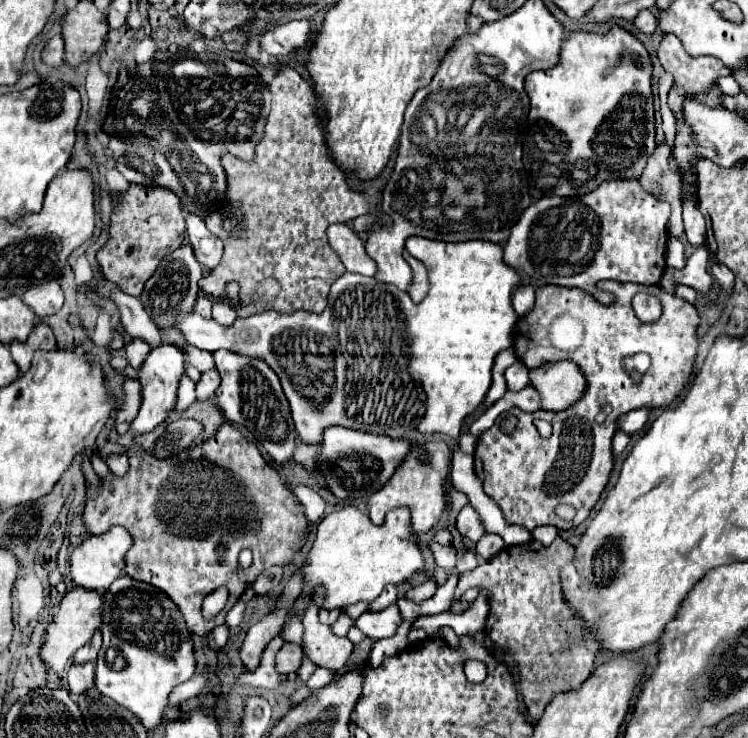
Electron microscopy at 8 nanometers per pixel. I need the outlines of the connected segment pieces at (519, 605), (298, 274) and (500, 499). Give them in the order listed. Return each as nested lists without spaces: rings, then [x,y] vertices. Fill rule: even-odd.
[[[557,537],[551,545],[529,541],[523,545],[505,547],[499,555],[483,561],[477,569],[459,577],[454,600],[459,600],[469,587],[489,593],[489,615],[485,633],[499,647],[499,651],[513,659],[519,669],[521,697],[537,721],[545,705],[559,693],[579,687],[593,671],[599,641],[577,617],[575,607],[563,597],[561,567],[571,563],[575,547]],[[563,639],[567,643],[563,643]],[[573,641],[573,643],[569,643]]]
[[[281,69],[277,73],[277,77],[273,79],[273,83],[269,85],[271,93],[273,93],[273,103],[271,103],[271,113],[269,113],[269,121],[267,121],[267,127],[265,127],[265,135],[255,151],[255,161],[253,163],[245,163],[245,161],[239,161],[235,159],[233,155],[223,155],[223,167],[227,171],[227,181],[229,181],[229,189],[227,189],[227,203],[221,211],[215,211],[207,217],[205,225],[207,229],[217,235],[223,245],[225,245],[225,253],[223,253],[223,259],[221,263],[209,271],[199,283],[201,283],[201,289],[207,293],[207,295],[223,295],[223,289],[225,289],[225,283],[227,281],[237,281],[241,285],[241,303],[237,307],[237,315],[251,315],[251,313],[259,313],[259,311],[267,311],[267,309],[275,309],[279,313],[283,311],[297,311],[297,309],[305,309],[305,311],[315,311],[315,313],[321,313],[327,305],[327,293],[329,293],[329,287],[337,281],[339,275],[345,273],[345,265],[339,261],[337,253],[331,249],[329,241],[327,241],[327,227],[333,225],[333,223],[343,223],[343,221],[351,221],[359,215],[367,215],[369,213],[369,201],[363,197],[361,191],[353,189],[347,185],[345,181],[345,175],[341,171],[341,167],[337,167],[331,151],[327,149],[327,137],[325,137],[325,119],[323,115],[317,115],[317,105],[319,105],[319,97],[315,95],[315,89],[313,85],[309,85],[295,69]]]
[[[599,281],[597,283],[599,291],[609,291],[615,295],[615,301],[611,305],[603,305],[599,303],[593,295],[585,293],[583,289],[575,289],[575,287],[557,287],[557,285],[545,285],[541,289],[537,289],[537,299],[535,299],[535,307],[531,313],[527,313],[525,317],[521,317],[517,321],[517,327],[513,331],[513,347],[517,357],[531,369],[543,365],[543,363],[551,363],[551,361],[561,361],[561,359],[571,359],[573,363],[577,363],[581,367],[581,371],[587,377],[587,391],[585,395],[579,399],[579,403],[571,405],[565,411],[535,411],[535,413],[525,413],[517,407],[505,411],[499,415],[499,419],[495,421],[495,425],[487,431],[483,431],[477,439],[477,449],[475,449],[475,473],[483,483],[485,493],[499,505],[499,509],[503,511],[503,517],[507,523],[515,523],[515,525],[523,525],[525,529],[533,531],[539,525],[553,525],[561,531],[571,529],[581,525],[587,515],[591,513],[591,509],[595,507],[595,503],[601,497],[601,491],[605,489],[607,481],[609,481],[609,473],[613,469],[613,455],[611,455],[611,437],[615,433],[615,421],[619,419],[619,415],[629,413],[633,409],[655,409],[655,407],[667,407],[685,387],[685,383],[691,377],[691,367],[693,367],[693,359],[697,353],[697,325],[699,325],[699,315],[695,305],[669,295],[665,291],[661,291],[657,285],[637,285],[637,283],[619,283],[619,281]],[[639,291],[647,291],[649,295],[655,295],[661,305],[663,305],[663,313],[657,321],[653,323],[643,323],[635,317],[633,307],[631,307],[631,299],[635,293]],[[563,313],[569,313],[571,317],[579,319],[585,327],[583,327],[583,343],[579,349],[575,351],[561,351],[557,347],[551,345],[549,339],[549,327],[551,321]],[[633,353],[647,353],[651,355],[651,367],[647,369],[647,373],[643,373],[641,381],[633,381],[633,377],[629,373],[625,373],[623,369],[623,357],[625,355],[633,355]],[[505,417],[517,417],[519,425],[517,429],[507,435],[501,431],[499,423]],[[543,419],[549,421],[553,427],[551,437],[541,437],[535,421]],[[559,505],[571,505],[575,507],[575,517],[571,521],[565,521],[557,515],[557,507]]]

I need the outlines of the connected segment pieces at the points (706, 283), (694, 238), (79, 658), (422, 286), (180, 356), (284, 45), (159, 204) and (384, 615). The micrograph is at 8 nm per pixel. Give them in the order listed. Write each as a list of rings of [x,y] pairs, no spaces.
[[[699,247],[699,251],[693,251],[693,255],[687,259],[687,263],[685,263],[683,269],[678,270],[667,266],[661,277],[661,281],[657,285],[661,285],[665,291],[674,294],[677,283],[683,283],[683,285],[693,287],[697,291],[709,293],[713,299],[717,299],[711,293],[713,279],[711,279],[709,271],[707,271],[707,263],[709,263],[709,251],[705,251],[703,247]]]
[[[683,201],[683,221],[685,221],[685,235],[693,245],[703,245],[705,241],[705,219],[701,211],[697,211],[697,203]]]
[[[101,631],[95,633],[95,639],[91,639],[91,643],[87,643],[87,647],[81,647],[75,653],[75,665],[85,665],[89,661],[95,661],[101,649]]]
[[[406,249],[403,251],[403,256],[406,256],[406,261],[413,271],[413,283],[408,293],[414,303],[420,303],[429,290],[428,271],[425,265],[412,257]]]
[[[159,345],[145,359],[143,367],[139,369],[139,381],[143,385],[143,403],[141,403],[139,415],[131,423],[131,429],[137,435],[153,431],[175,409],[175,405],[177,405],[177,389],[179,389],[181,377],[185,375],[185,359],[187,359],[187,353],[177,345]]]
[[[307,19],[289,21],[285,25],[277,25],[261,37],[261,49],[275,57],[291,55],[299,49],[305,49],[311,41],[311,25]]]
[[[131,185],[121,205],[111,215],[109,241],[97,251],[103,275],[127,295],[141,295],[143,285],[155,273],[159,261],[185,241],[185,211],[179,197],[163,187]]]
[[[395,603],[385,607],[383,611],[375,611],[375,613],[365,611],[355,621],[355,625],[371,639],[385,639],[385,637],[395,635],[401,623],[403,623],[403,617],[401,617],[401,611]]]

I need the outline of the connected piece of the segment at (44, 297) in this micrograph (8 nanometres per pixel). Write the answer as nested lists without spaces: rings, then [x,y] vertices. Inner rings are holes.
[[[49,281],[37,287],[31,287],[25,295],[23,301],[35,311],[37,317],[47,317],[55,315],[65,301],[65,293],[59,281]]]

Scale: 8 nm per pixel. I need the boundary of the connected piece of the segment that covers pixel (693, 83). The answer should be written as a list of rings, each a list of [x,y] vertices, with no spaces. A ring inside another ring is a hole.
[[[665,33],[665,35],[663,35],[663,39],[661,39],[659,47],[657,47],[657,57],[659,57],[663,69],[665,69],[667,73],[671,73],[673,79],[675,79],[675,83],[673,83],[673,87],[671,87],[671,91],[669,91],[669,109],[673,111],[673,115],[675,115],[675,119],[677,119],[677,127],[683,127],[683,125],[685,125],[683,103],[689,101],[689,99],[695,99],[695,97],[701,95],[703,91],[711,89],[711,87],[717,83],[717,79],[729,75],[729,71],[727,71],[727,67],[725,67],[719,59],[715,59],[715,57],[691,57],[691,55],[687,55],[687,53],[683,51],[683,45],[679,43],[679,39],[677,39],[675,35],[671,35],[671,33]]]

